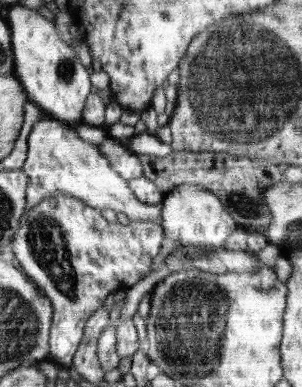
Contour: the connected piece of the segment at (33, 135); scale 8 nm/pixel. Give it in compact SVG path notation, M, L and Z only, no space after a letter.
M52 117L48 118L40 118L39 120L34 122L34 126L32 126L32 130L30 130L30 135L28 136L27 141L27 158L25 159L25 163L23 164L23 167L21 168L23 173L26 173L29 177L29 187L28 187L28 193L29 193L29 206L35 206L36 204L40 203L40 201L46 199L48 196L56 196L58 195L58 192L66 192L66 194L70 194L74 197L77 197L78 199L85 201L86 204L88 204L92 208L96 209L112 209L114 212L118 213L125 213L127 217L130 219L130 221L142 221L144 222L158 222L160 226L162 226L162 233L164 232L164 225L162 225L162 207L160 204L157 205L148 205L148 203L141 201L140 198L137 197L136 194L133 193L133 189L129 185L129 181L122 178L120 174L117 173L116 170L113 169L109 165L109 158L105 156L99 149L99 146L94 145L88 141L85 141L84 139L80 138L74 128L72 126L67 125L66 123L59 122L58 120L54 120Z

